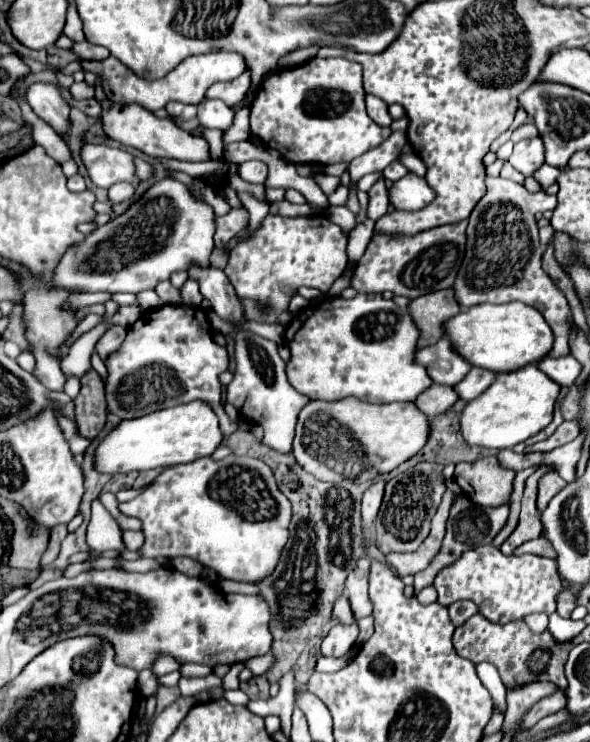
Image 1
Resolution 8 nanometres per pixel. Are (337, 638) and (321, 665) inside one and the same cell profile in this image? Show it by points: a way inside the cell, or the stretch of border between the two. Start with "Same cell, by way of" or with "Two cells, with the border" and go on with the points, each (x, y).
Two cells, with the border (318, 654), (327, 657), (340, 657), (350, 653)

